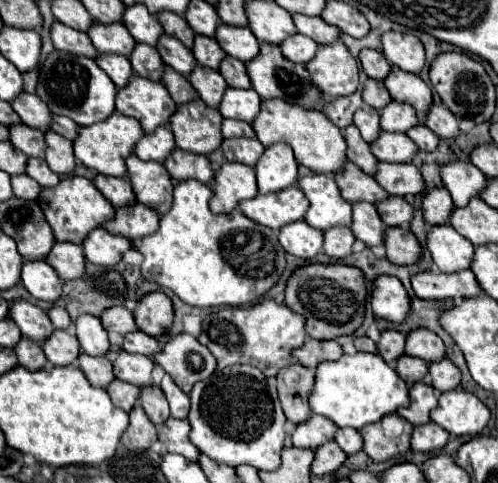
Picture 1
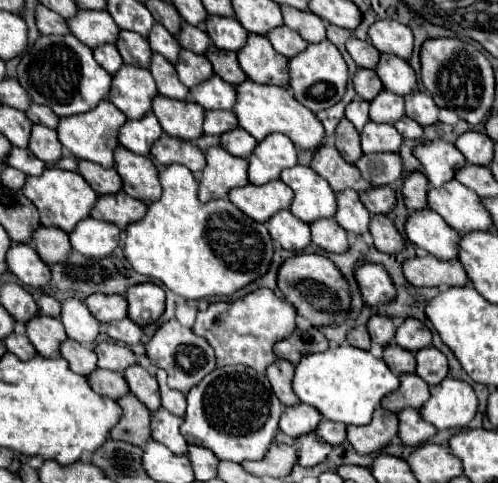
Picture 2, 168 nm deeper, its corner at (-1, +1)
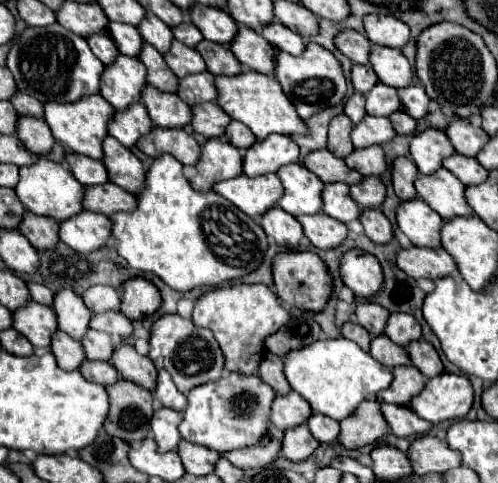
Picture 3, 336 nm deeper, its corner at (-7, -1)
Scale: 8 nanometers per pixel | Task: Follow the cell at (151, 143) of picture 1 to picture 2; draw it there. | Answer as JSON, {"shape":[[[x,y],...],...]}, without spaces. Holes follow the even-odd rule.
{"shape":[[[148,112],[140,120],[124,122],[122,128],[118,130],[118,142],[124,148],[128,148],[130,152],[146,156],[150,152],[150,146],[154,144],[154,140],[158,140],[162,134],[164,132],[162,132],[162,126],[158,124],[156,116],[152,112]]]}

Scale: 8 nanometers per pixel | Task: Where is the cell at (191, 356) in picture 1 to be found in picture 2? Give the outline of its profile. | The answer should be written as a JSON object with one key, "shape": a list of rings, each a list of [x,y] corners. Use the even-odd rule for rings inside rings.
{"shape":[[[168,320],[160,324],[156,334],[146,344],[146,354],[150,362],[154,362],[158,368],[164,368],[168,372],[168,386],[184,394],[192,386],[196,386],[206,374],[210,374],[216,364],[212,346],[202,336],[196,336],[190,328],[182,326],[178,320]]]}

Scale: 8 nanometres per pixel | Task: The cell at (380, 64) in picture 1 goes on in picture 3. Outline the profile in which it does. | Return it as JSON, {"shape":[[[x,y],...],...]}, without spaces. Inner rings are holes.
{"shape":[[[346,30],[336,36],[336,46],[340,48],[342,54],[346,54],[354,64],[368,64],[368,54],[372,48],[372,42],[356,30]]]}

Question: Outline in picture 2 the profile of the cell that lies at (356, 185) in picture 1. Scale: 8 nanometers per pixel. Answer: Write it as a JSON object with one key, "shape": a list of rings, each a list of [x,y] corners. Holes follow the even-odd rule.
{"shape":[[[334,144],[320,146],[316,150],[316,154],[312,156],[310,168],[314,172],[318,172],[322,178],[326,178],[326,182],[330,184],[330,188],[334,192],[340,192],[342,188],[354,188],[356,192],[372,188],[372,184],[360,176],[358,168],[354,168],[354,164],[348,164],[346,160],[342,160],[342,156],[334,148]]]}

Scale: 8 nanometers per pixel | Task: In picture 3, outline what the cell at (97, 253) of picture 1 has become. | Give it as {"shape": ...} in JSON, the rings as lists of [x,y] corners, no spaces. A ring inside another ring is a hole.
{"shape":[[[80,212],[60,224],[60,240],[80,254],[100,250],[112,238],[112,220],[96,212]]]}

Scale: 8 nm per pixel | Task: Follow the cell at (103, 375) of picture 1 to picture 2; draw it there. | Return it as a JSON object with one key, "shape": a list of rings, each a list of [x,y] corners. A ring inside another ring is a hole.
{"shape":[[[64,340],[60,344],[60,356],[68,362],[72,372],[82,374],[82,376],[88,376],[96,366],[94,350],[88,348],[88,346],[82,346],[74,340]]]}

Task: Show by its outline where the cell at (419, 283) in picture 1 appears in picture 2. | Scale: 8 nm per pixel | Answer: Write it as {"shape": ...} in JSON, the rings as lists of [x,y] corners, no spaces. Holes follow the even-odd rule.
{"shape":[[[432,254],[424,258],[410,258],[402,264],[404,276],[412,286],[428,286],[428,288],[450,288],[464,286],[466,272],[458,260],[440,260]]]}

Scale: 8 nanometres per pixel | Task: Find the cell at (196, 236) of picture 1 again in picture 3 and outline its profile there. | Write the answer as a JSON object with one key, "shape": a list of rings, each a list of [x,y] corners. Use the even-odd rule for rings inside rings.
{"shape":[[[170,154],[156,158],[148,170],[146,188],[138,196],[138,208],[112,216],[118,254],[132,268],[160,276],[178,292],[220,286],[254,272],[268,250],[264,228],[220,194],[194,192],[182,168]]]}

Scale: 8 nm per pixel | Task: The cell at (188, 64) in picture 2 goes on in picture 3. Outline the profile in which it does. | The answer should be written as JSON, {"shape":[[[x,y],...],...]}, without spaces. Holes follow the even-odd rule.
{"shape":[[[178,40],[172,42],[170,52],[164,54],[164,60],[178,78],[184,78],[188,74],[196,74],[196,72],[206,70],[206,62],[200,58],[200,54],[196,50],[192,50],[192,48],[184,46]]]}

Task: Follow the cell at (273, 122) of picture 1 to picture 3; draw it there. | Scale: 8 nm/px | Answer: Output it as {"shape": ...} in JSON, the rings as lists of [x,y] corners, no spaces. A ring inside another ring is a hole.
{"shape":[[[246,70],[238,76],[218,76],[216,78],[216,88],[218,88],[218,104],[224,108],[224,112],[242,124],[246,124],[258,140],[264,140],[268,134],[302,134],[306,136],[308,124],[296,114],[296,108],[292,108],[292,102],[282,92],[280,82],[274,80],[274,76],[266,76],[254,70]]]}

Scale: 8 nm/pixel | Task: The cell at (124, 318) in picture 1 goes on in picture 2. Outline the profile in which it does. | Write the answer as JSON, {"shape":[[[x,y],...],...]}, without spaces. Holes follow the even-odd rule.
{"shape":[[[90,294],[86,300],[88,310],[92,312],[92,316],[100,322],[114,322],[114,320],[122,320],[126,318],[126,300],[120,294]]]}

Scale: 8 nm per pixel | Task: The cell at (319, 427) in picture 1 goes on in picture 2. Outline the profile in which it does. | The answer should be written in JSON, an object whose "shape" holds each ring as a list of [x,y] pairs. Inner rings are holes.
{"shape":[[[298,402],[294,406],[286,406],[284,408],[278,426],[280,426],[280,430],[284,434],[288,434],[292,438],[298,438],[304,432],[314,430],[320,424],[320,420],[322,420],[322,416],[320,416],[320,412],[314,406]]]}

